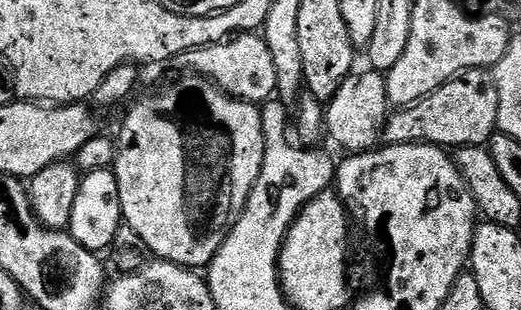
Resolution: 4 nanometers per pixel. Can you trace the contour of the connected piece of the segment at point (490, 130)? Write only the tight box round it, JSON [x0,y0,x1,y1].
[382,67,500,149]

